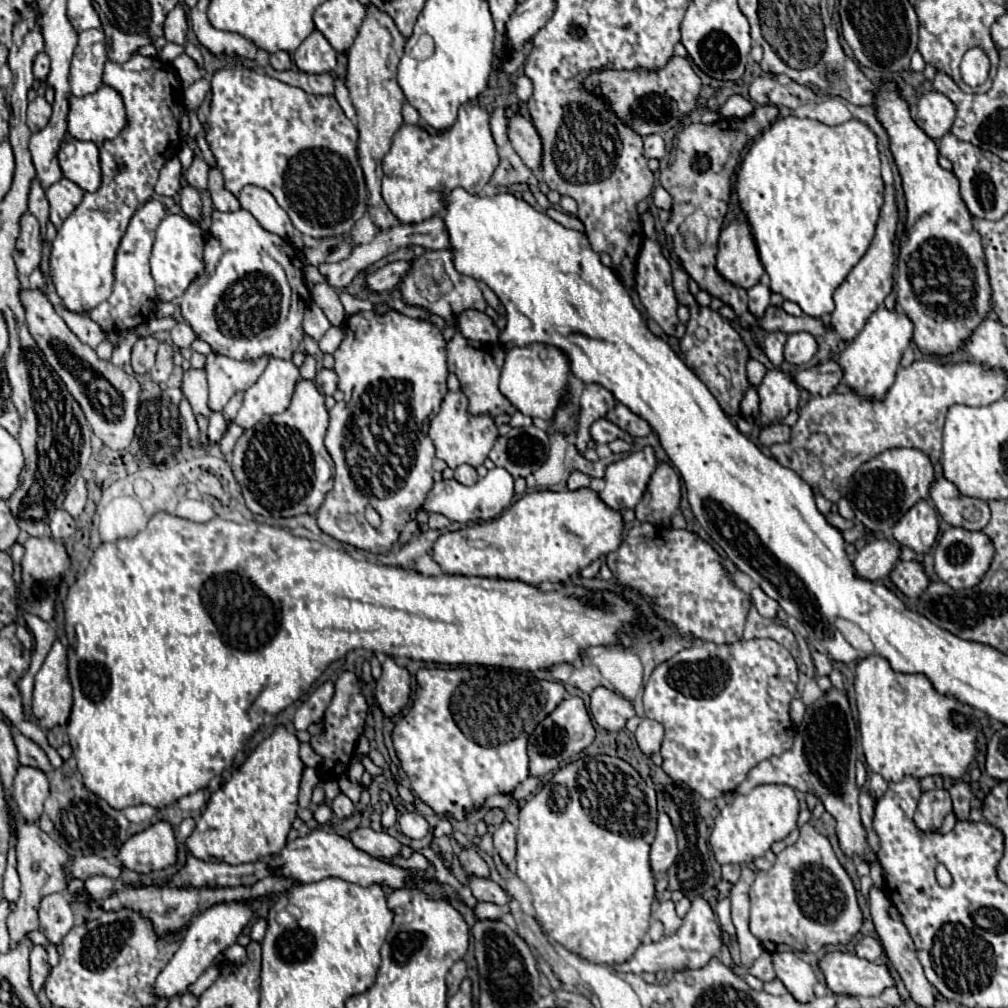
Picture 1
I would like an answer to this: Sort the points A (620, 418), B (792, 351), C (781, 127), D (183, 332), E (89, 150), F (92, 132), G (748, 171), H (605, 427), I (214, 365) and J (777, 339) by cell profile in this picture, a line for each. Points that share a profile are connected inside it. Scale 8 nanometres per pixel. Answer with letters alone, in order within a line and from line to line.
A
B
C G
D
E
F
H
I
J

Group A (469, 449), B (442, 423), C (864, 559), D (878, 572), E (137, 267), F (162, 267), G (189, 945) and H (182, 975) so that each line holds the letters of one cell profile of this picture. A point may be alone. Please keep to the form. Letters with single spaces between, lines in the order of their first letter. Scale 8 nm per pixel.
A B
C D
E
F
G H

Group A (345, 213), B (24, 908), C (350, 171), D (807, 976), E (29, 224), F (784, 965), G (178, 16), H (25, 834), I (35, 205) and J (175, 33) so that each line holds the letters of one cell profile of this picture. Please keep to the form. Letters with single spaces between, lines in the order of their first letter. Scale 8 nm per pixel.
A C
B H
D F
E
G J
I

